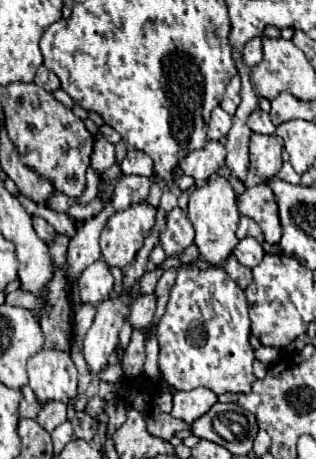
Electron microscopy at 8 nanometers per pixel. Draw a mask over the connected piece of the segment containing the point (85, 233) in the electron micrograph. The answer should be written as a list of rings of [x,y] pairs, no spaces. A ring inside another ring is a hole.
[[[105,207],[91,221],[83,223],[83,227],[77,231],[77,235],[69,243],[69,253],[67,253],[69,285],[67,285],[67,291],[71,295],[73,305],[81,305],[81,299],[79,299],[79,293],[77,293],[77,277],[81,275],[81,271],[85,267],[89,267],[97,259],[101,259],[99,235],[101,235],[101,229],[105,227],[107,221],[109,221],[109,217],[107,217],[107,207]]]

